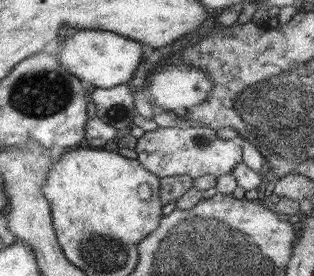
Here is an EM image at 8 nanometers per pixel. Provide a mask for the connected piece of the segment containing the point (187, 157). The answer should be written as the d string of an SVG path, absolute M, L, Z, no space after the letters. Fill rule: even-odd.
M199 124L157 127L152 131L144 131L142 136L137 138L133 149L136 152L136 160L158 178L188 175L195 179L203 174L214 174L217 177L229 173L232 167L241 161L240 147L228 139L220 138L215 130Z

